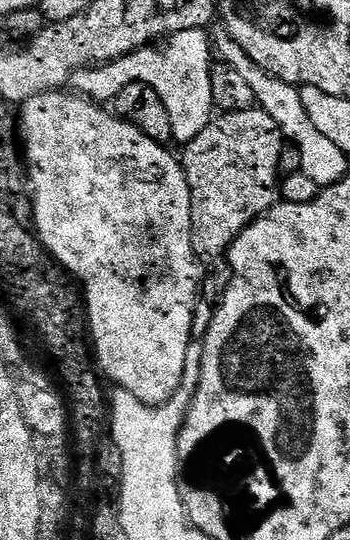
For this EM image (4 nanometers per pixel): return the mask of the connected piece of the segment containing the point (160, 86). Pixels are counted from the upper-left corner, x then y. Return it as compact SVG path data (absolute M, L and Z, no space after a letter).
M203 29L183 30L171 35L163 43L164 50L145 48L116 58L113 62L89 64L84 69L72 73L71 89L97 104L108 104L116 99L122 88L126 88L126 84L141 82L154 88L154 92L158 92L164 105L164 113L175 129L176 126L180 130L189 129L188 131L206 128L214 117L212 101L214 59L212 59L212 46L204 33Z

